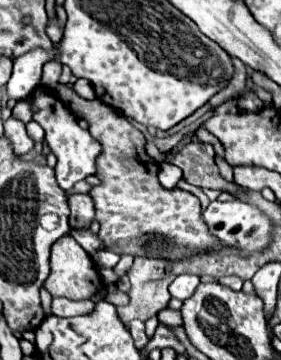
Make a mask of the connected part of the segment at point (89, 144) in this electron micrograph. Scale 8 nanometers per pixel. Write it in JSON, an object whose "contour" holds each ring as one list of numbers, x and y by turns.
{"contour":[[38,86,34,88,34,92,26,98,30,108,32,108,32,120,36,120,44,132,46,132,46,144,48,148,52,150,52,154,58,158,56,162,56,180,58,180,58,186,62,190,70,190,78,180,84,180,88,174,94,174,94,160,96,156,102,152,102,146,98,140,94,140,90,136,88,130,80,128,78,124,78,118,70,112,68,106,64,106,58,96,54,96,52,92,48,92,46,88]]}

